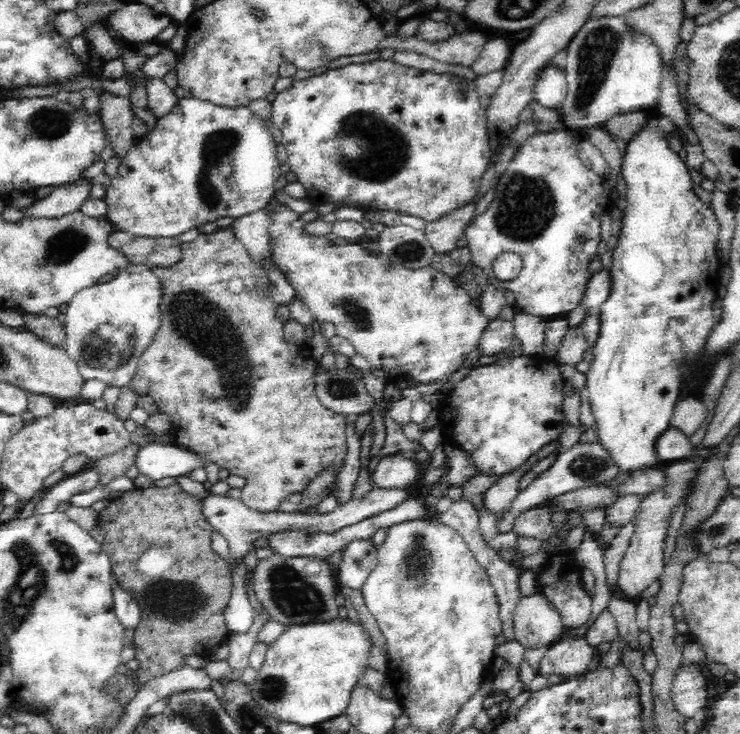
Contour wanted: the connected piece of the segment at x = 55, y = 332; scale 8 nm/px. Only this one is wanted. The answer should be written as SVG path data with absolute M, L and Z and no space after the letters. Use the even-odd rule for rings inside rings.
M21 313L26 331L38 336L40 340L63 347L65 344L65 326L62 317L48 317L42 313Z

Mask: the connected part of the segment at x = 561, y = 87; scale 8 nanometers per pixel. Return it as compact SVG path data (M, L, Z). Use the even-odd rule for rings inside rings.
M544 65L535 81L535 99L538 104L559 112L567 94L566 73L554 65Z

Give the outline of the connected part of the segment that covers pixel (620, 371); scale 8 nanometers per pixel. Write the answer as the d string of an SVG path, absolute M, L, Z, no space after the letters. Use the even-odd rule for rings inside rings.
M650 109L646 115L645 125L627 142L622 157L621 174L627 186L622 233L613 247L610 298L598 308L600 330L591 346L594 360L585 373L585 391L599 428L598 440L619 472L626 474L660 468L657 440L670 427L686 368L704 349L716 324L712 304L718 299L719 270L723 265L717 252L722 221L694 192L690 168L670 148L667 133L658 127L658 112Z

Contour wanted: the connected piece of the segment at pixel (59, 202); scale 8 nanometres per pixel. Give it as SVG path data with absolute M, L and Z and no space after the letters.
M82 178L79 182L50 188L50 192L41 199L35 199L29 207L24 207L28 218L56 218L80 210L82 203L89 197L92 184Z

